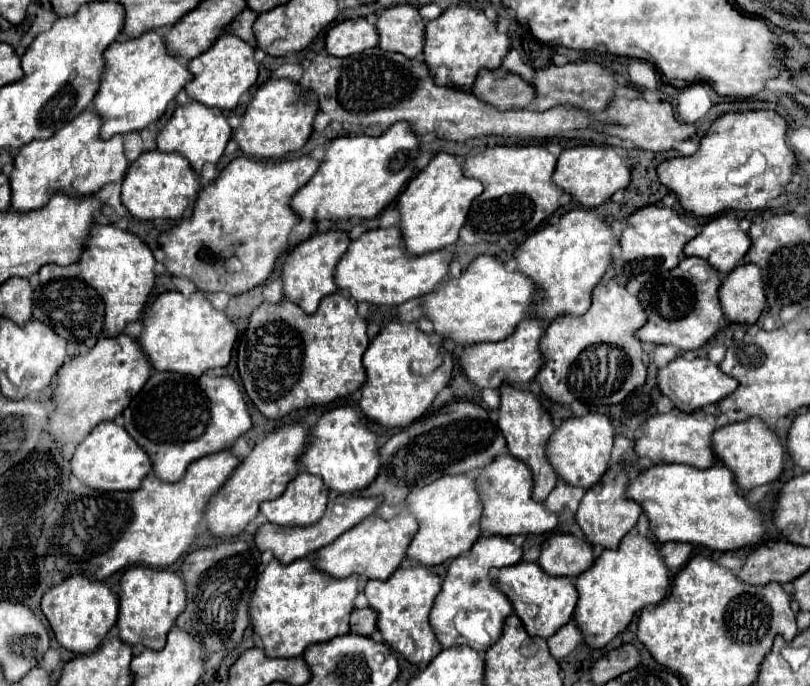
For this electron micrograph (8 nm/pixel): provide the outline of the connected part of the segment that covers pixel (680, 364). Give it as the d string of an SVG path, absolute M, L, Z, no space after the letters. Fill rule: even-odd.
M677 357L667 367L659 369L657 381L659 381L661 393L665 397L669 397L675 403L675 407L685 411L685 413L693 413L693 411L697 411L705 405L719 403L721 399L731 395L737 389L737 383L739 383L735 377L729 377L729 375L721 373L719 365L715 365L707 357L695 357L695 359Z

